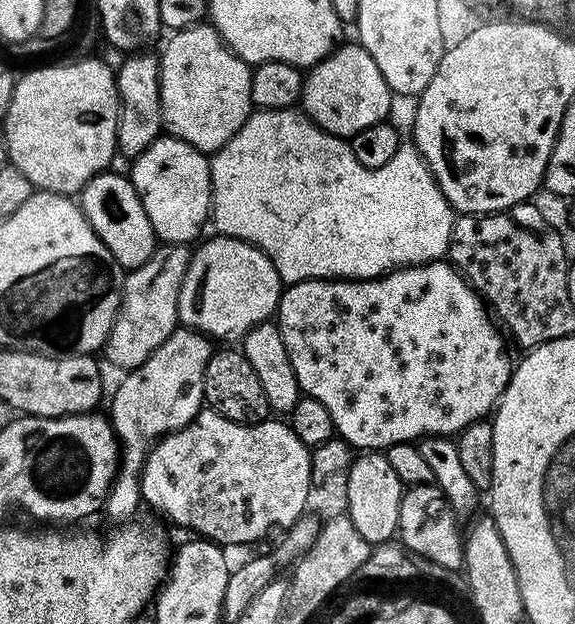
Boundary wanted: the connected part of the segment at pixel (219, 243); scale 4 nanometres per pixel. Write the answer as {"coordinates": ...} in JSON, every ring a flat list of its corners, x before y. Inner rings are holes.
{"coordinates":[[213,237,190,255,184,284,180,284,178,321,214,340,241,340,256,324,275,317,284,283,272,260,260,248,238,238]]}

